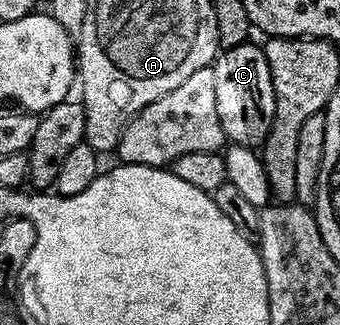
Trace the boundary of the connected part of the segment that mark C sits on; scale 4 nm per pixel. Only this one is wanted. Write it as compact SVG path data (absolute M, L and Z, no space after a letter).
M244 42L226 49L213 65L217 78L217 118L223 127L224 137L232 144L243 144L247 148L262 145L275 113L269 62L262 47L251 43Z

